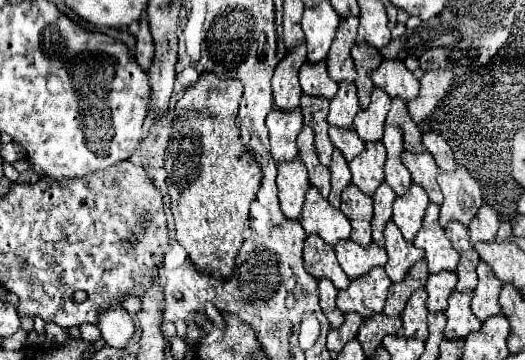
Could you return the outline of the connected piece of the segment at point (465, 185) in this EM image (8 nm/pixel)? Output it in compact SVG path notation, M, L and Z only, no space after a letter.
M457 166L453 172L441 172L437 182L445 196L445 202L441 204L441 214L439 214L439 224L443 228L447 226L449 220L453 220L453 216L463 220L463 210L477 214L479 184L463 166Z

